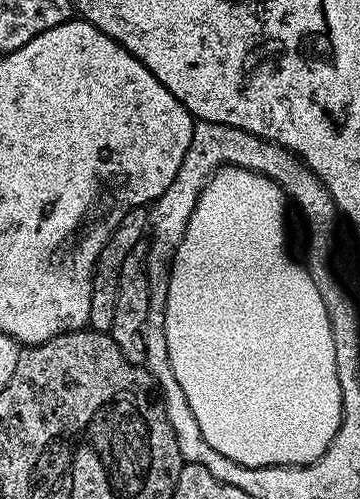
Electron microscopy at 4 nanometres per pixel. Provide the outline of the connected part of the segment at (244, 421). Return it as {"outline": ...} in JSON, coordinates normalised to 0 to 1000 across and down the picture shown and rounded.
{"outline":[[[650,333],[611,337],[558,381],[486,503],[486,515],[475,521],[469,589],[458,605],[458,677],[469,725],[481,733],[481,749],[492,749],[492,766],[503,766],[503,782],[514,782],[514,798],[525,798],[525,822],[536,822],[536,838],[547,838],[547,854],[558,854],[569,886],[581,886],[592,902],[625,910],[625,918],[647,918],[647,926],[669,926],[669,934],[706,938],[744,938],[772,930],[828,934],[881,926],[881,918],[892,918],[914,902],[953,844],[942,713],[936,703],[931,705],[936,669],[919,659],[919,639],[903,621],[903,605],[861,545],[797,507],[797,417],[803,419],[797,395],[744,353]]]}

